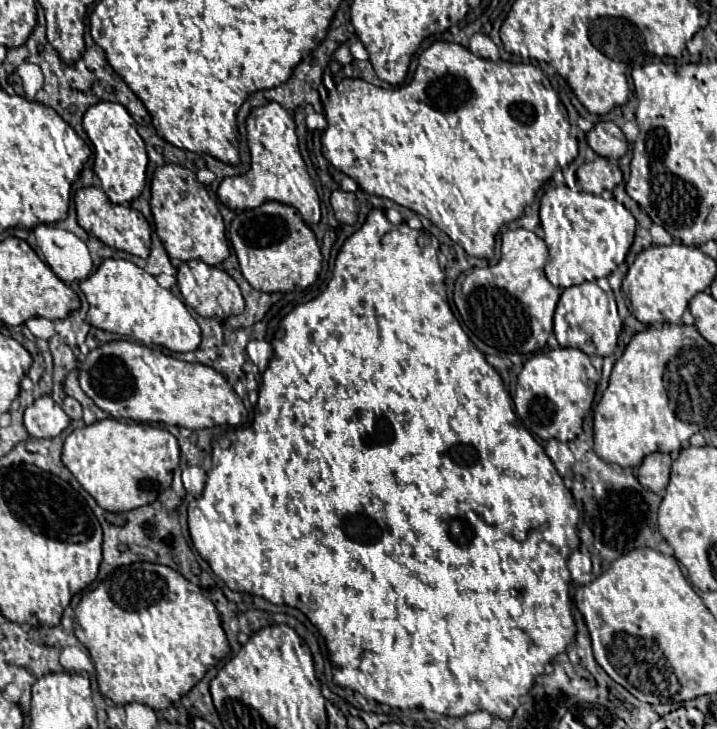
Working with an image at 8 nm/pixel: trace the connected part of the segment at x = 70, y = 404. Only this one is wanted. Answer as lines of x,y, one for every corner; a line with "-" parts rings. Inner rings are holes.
66,397
62,403
62,409
70,419
82,419
82,405
74,397

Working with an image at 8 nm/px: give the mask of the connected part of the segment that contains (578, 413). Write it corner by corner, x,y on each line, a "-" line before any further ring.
544,349
532,355
518,375
514,407
524,427
540,439
568,443
582,431
582,421
592,410
601,377
590,357
580,349

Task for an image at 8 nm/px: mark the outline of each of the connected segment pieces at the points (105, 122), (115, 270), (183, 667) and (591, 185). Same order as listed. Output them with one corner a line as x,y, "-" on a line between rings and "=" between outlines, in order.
96,103
84,115
84,131
94,145
94,173
98,175
104,193
112,203
134,201
146,185
148,155
142,137
136,131
134,119
120,103
=
104,259
94,275
80,283
90,311
88,323
118,335
126,335
142,345
166,347
172,353
196,351
202,339
196,319
190,315
186,305
168,289
162,289
156,279
124,259
=
132,563
118,567
96,589
84,593
74,614
74,633
90,651
100,693
114,705
142,703
154,711
166,709
168,703
180,701
180,697
186,695
210,667
218,665
218,661
230,653
214,603
198,585
164,565
=
596,157
592,163
584,163
582,167
578,167
576,177
586,193
600,195
606,189
612,191
622,181
622,171
618,163
606,157

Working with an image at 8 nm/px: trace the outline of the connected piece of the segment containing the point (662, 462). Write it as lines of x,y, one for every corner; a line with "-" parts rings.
652,453
648,455
640,469
638,469
638,481
642,483
642,487
660,493
666,489
668,481
670,481
670,465
672,459
666,453

